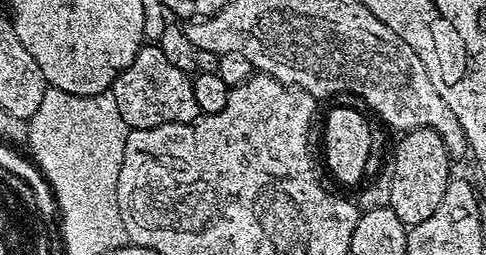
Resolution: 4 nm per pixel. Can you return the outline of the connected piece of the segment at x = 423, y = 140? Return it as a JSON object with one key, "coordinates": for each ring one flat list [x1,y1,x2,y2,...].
{"coordinates":[[412,128,400,137,397,149,391,152,393,177,389,180,387,206,399,214,399,222,412,226,424,222,439,206,451,179,449,163,451,157,443,138,430,128]]}

